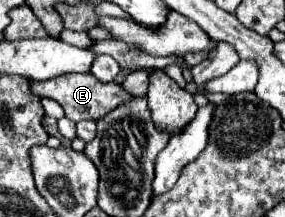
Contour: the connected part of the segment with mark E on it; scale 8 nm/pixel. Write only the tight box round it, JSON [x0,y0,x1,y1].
[31,74,131,122]

